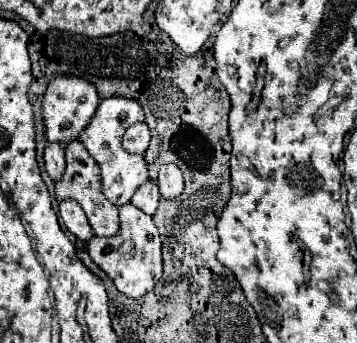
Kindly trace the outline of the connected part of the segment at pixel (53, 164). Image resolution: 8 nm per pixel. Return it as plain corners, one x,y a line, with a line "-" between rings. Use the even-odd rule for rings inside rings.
56,141
52,145
48,145
44,151
44,167
52,181
58,181
64,173
64,167
66,167
64,151
66,151
66,145
60,145

